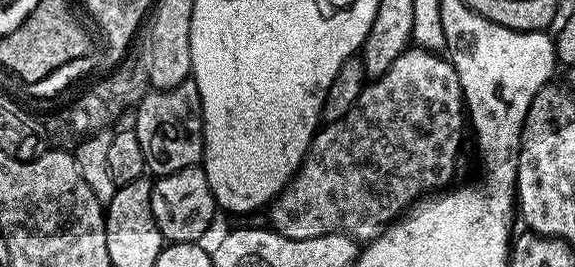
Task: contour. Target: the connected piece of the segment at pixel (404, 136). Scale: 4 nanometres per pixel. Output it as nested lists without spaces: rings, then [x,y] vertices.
[[[416,45],[412,46],[410,49],[403,51],[401,57],[397,61],[393,61],[393,65],[389,65],[389,69],[385,74],[378,76],[374,81],[368,82],[364,86],[363,91],[359,94],[359,100],[355,103],[355,107],[344,119],[338,119],[336,123],[326,124],[322,129],[316,131],[315,140],[311,142],[311,147],[307,150],[307,156],[303,158],[303,163],[299,166],[299,171],[295,174],[295,178],[288,183],[284,191],[270,204],[270,226],[279,235],[284,235],[290,239],[337,235],[340,232],[351,236],[356,241],[375,239],[383,234],[384,227],[391,226],[412,205],[420,202],[424,197],[446,188],[452,182],[452,180],[450,181],[451,174],[455,171],[455,162],[458,161],[459,150],[463,147],[463,123],[465,127],[463,90],[450,58],[433,51],[426,51]]]

